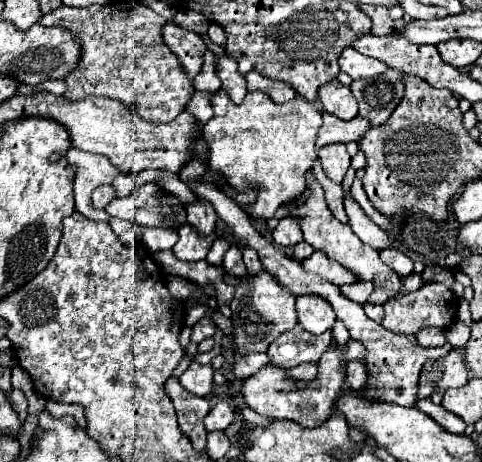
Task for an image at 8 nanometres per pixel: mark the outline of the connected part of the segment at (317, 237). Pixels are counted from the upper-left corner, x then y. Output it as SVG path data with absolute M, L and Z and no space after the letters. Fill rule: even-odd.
M313 182L311 188L313 188L313 194L307 198L307 202L305 202L303 206L297 206L297 208L291 212L293 216L301 218L301 230L303 230L303 234L305 234L305 242L311 244L315 250L323 250L323 252L329 256L329 260L339 262L343 268L351 270L359 280L371 280L371 282L375 284L375 288L385 288L385 290L393 292L393 296L399 296L401 290L403 290L401 278L399 278L395 272L391 272L389 266L385 266L385 264L381 262L377 250L365 246L365 244L355 236L355 232L351 230L349 224L341 224L341 222L329 212L329 208L327 208L327 204L325 204L325 198L323 198L323 188L321 188L321 184L319 184L319 182Z

